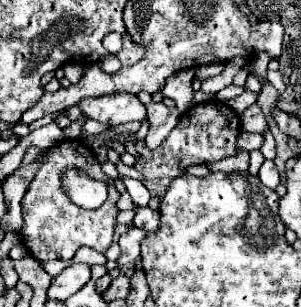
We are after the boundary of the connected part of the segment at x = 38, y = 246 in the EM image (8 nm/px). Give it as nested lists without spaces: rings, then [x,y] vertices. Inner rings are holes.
[[[65,140],[57,146],[53,146],[45,158],[41,160],[41,166],[23,196],[23,228],[21,228],[21,238],[23,244],[27,246],[29,254],[37,258],[39,262],[49,262],[49,260],[71,260],[75,250],[79,246],[91,246],[93,250],[105,254],[107,248],[113,242],[113,226],[117,224],[117,198],[119,192],[115,190],[113,178],[109,178],[103,170],[101,164],[97,162],[95,154],[79,140]],[[67,168],[77,168],[79,172],[87,174],[93,180],[101,180],[107,184],[107,200],[103,206],[97,210],[85,210],[75,206],[69,196],[63,190],[63,172]]]

